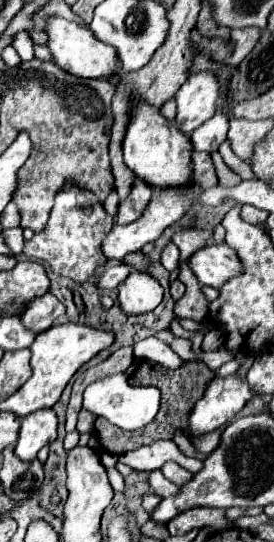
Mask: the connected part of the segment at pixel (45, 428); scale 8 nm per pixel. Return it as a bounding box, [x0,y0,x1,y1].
[16,409,58,461]

